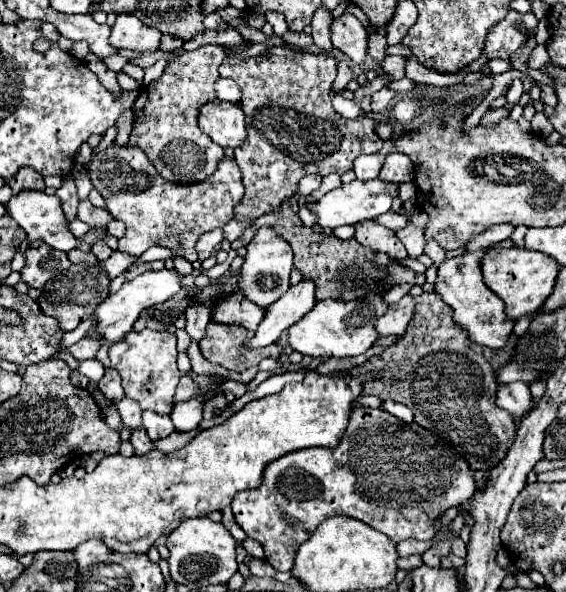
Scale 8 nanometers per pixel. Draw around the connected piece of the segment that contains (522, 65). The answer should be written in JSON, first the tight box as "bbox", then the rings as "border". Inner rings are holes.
{"bbox":[511,39,537,73],"border":[[[529,39],[521,49],[517,49],[517,53],[513,53],[511,67],[517,69],[517,71],[521,71],[521,73],[527,73],[529,71],[527,61],[529,61],[529,57],[531,57],[531,53],[533,53],[535,47],[537,47],[537,41],[535,39]]]}

